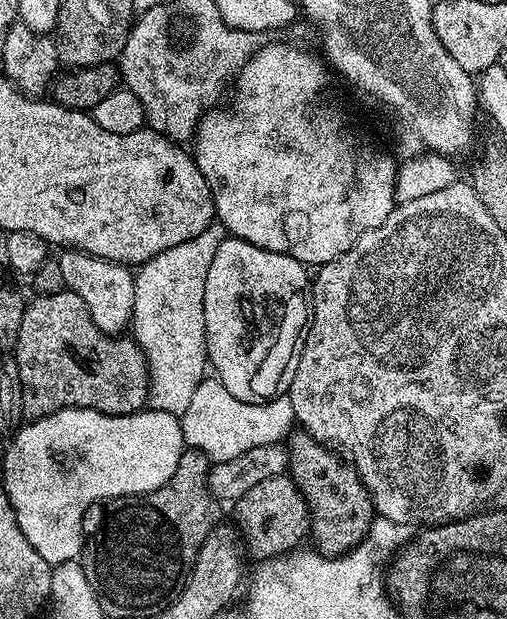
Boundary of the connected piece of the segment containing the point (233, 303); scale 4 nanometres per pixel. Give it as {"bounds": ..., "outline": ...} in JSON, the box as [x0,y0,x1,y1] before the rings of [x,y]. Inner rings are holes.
{"bounds":[205,236,313,403],"outline":[[[228,236],[227,240],[217,247],[217,255],[213,255],[213,263],[207,276],[207,298],[205,299],[205,327],[207,328],[207,355],[210,368],[215,368],[214,376],[229,391],[229,395],[237,395],[242,401],[254,401],[262,403],[278,398],[286,394],[291,388],[295,372],[299,366],[299,355],[305,344],[305,330],[309,325],[309,318],[313,313],[313,281],[309,276],[308,266],[302,265],[297,259],[293,259],[284,253],[274,253],[268,249],[257,247],[248,241],[242,241],[240,237]]]}

